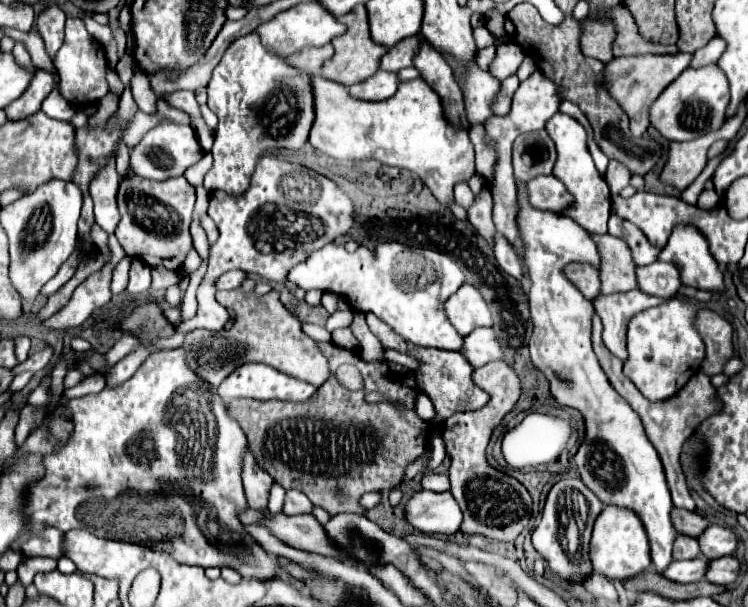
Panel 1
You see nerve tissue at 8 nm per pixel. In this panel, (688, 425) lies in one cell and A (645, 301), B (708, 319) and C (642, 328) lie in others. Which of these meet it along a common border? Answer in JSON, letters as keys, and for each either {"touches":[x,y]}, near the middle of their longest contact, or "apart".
{"A":{"touches":[602,338]},"B":{"touches":[706,374]},"C":{"touches":[643,394]}}

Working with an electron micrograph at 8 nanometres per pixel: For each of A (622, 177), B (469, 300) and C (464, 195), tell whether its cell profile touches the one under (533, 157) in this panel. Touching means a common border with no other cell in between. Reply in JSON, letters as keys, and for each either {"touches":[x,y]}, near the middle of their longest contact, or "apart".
{"A":"apart","B":"apart","C":"apart"}

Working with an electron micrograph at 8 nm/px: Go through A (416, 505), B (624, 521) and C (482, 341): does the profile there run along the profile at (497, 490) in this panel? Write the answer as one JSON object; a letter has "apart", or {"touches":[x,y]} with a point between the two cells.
{"A":{"touches":[459,508]},"B":"apart","C":{"touches":[489,363]}}

